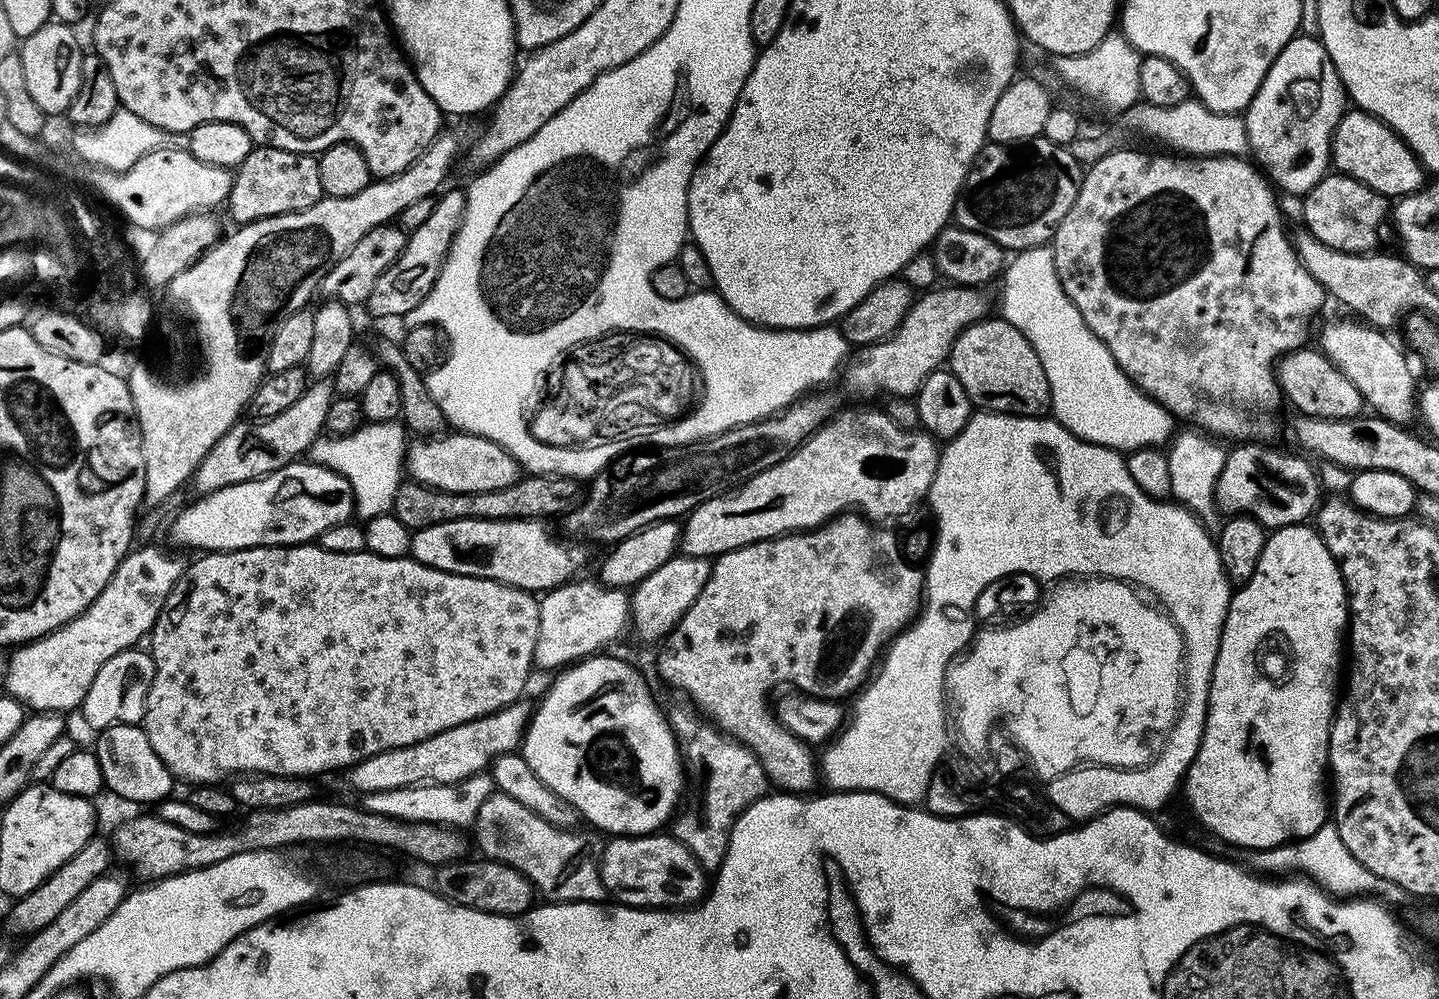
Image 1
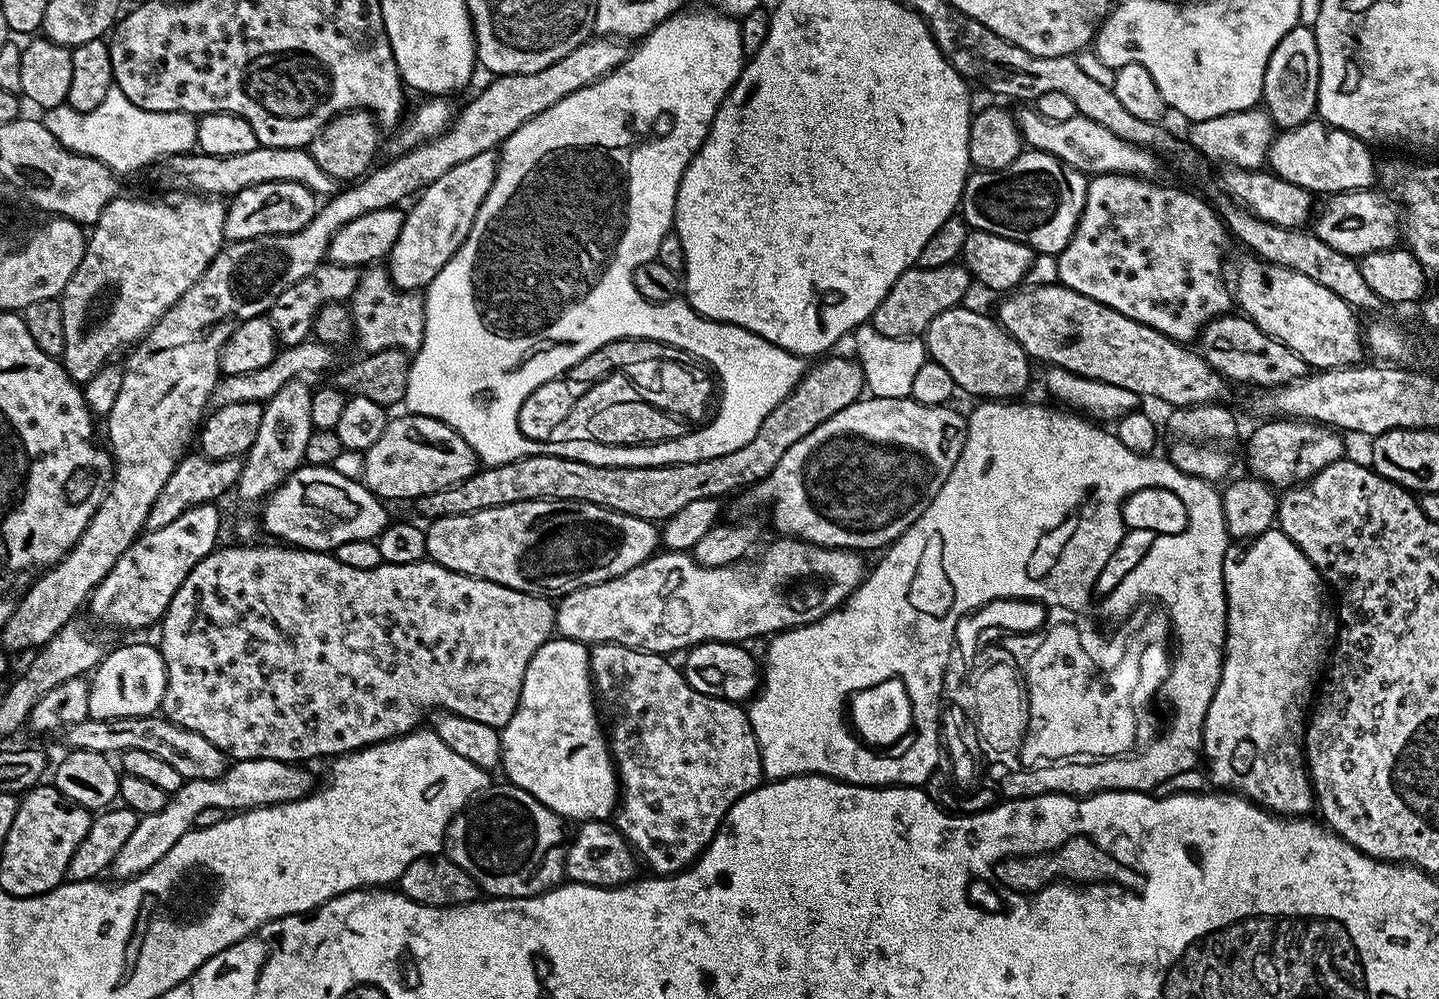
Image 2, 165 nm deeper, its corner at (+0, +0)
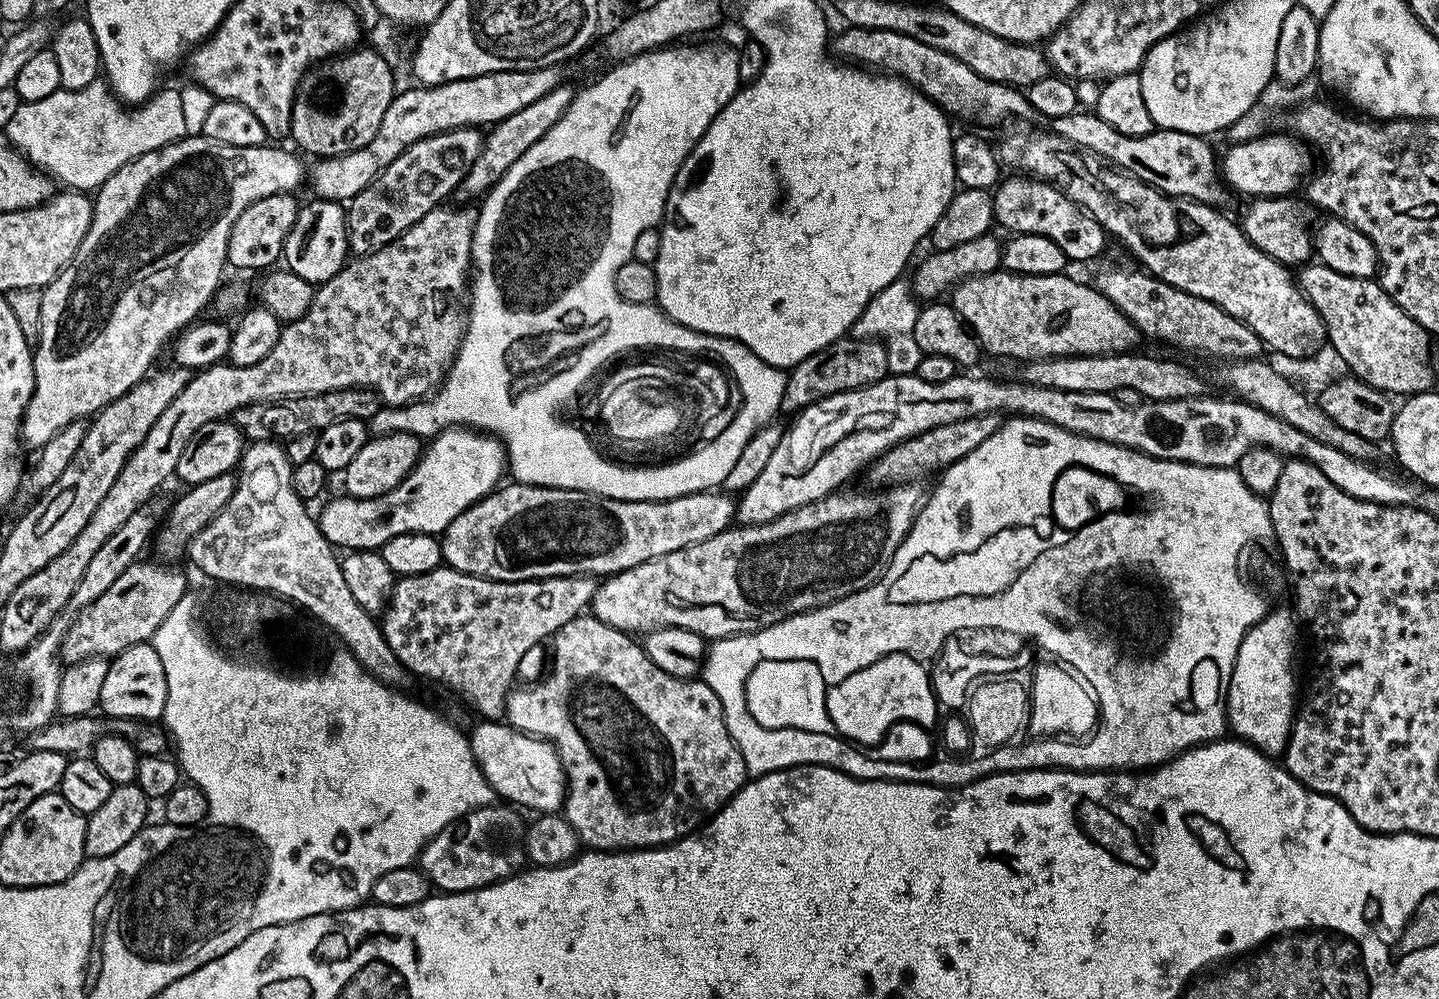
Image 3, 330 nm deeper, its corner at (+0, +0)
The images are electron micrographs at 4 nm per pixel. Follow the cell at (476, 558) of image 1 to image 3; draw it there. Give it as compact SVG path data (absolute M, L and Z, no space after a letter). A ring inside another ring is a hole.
M508 482L488 493L484 499L472 504L465 512L458 514L454 522L442 534L440 548L444 552L443 563L450 568L457 568L471 576L484 576L488 580L505 580L506 582L522 582L523 580L545 580L555 576L590 576L607 578L614 572L630 570L630 566L638 566L650 558L658 558L662 554L670 554L674 550L682 550L691 544L706 542L706 538L714 538L714 534L725 532L733 523L736 515L737 501L731 495L720 490L695 492L689 496L679 496L673 500L647 500L646 502L626 502L625 500L601 500L589 492L575 492L565 488L539 488L533 484Z

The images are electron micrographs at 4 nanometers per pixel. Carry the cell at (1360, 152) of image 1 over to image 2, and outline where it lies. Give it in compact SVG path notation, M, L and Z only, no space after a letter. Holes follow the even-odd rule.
M1313 118L1296 128L1281 131L1273 139L1266 164L1286 182L1294 182L1294 186L1302 186L1313 194L1356 192L1359 188L1371 189L1377 183L1378 164L1372 161L1371 151L1373 149L1354 134L1329 128Z

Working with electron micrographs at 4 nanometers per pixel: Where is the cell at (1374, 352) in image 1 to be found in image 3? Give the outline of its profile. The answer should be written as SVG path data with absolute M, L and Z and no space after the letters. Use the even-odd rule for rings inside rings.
M1051 130L1012 132L998 144L998 156L1007 167L1009 164L1017 173L1056 185L1079 208L1093 216L1109 237L1117 236L1140 259L1139 267L1149 276L1157 276L1159 280L1178 290L1186 290L1186 294L1194 294L1198 298L1214 302L1219 308L1226 310L1226 314L1250 326L1250 330L1258 334L1261 345L1267 346L1271 351L1281 352L1290 358L1306 359L1326 343L1322 318L1318 310L1314 310L1312 303L1304 297L1293 273L1285 265L1254 247L1240 229L1239 223L1223 216L1219 207L1199 204L1197 200L1166 196L1136 176L1129 176L1119 168L1109 166L1094 153L1077 148Z

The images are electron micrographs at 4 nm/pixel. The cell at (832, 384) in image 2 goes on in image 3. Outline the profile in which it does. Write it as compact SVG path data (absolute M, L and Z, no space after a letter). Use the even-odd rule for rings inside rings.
M873 338L835 340L830 346L810 354L810 358L806 358L787 373L788 381L782 394L780 412L799 413L801 408L808 408L834 394L853 392L873 385L887 375L889 375L887 351L881 341Z

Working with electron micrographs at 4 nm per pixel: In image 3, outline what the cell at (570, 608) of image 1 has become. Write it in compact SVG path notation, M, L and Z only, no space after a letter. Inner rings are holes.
M909 482L907 484L880 486L875 490L868 490L872 492L837 490L831 492L823 500L815 500L806 506L798 506L798 510L790 510L770 522L730 526L725 532L714 534L714 538L706 538L706 542L698 542L686 546L682 550L674 550L670 554L650 558L638 566L630 566L630 570L614 572L611 576L601 579L597 583L596 593L590 605L591 615L629 634L643 634L652 632L656 628L685 628L715 642L723 640L725 636L741 636L747 632L757 632L760 628L768 628L772 624L782 622L787 616L798 612L808 612L811 608L820 608L824 604L829 604L831 600L841 600L852 592L871 586L874 581L880 578L886 565L894 558L898 546L908 537L912 523L916 521L916 516L926 499L926 488L924 492L921 484L920 482Z

